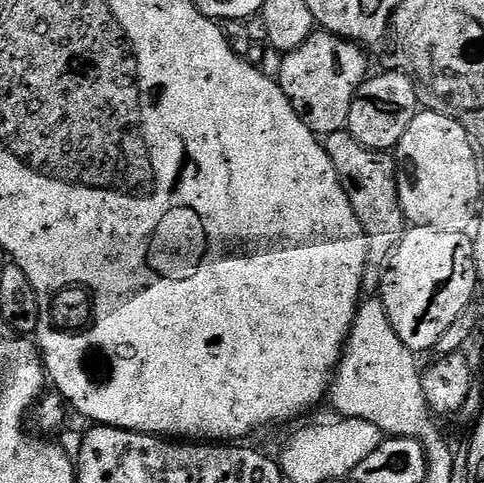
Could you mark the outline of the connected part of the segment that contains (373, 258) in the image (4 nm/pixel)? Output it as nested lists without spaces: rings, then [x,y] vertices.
[[[346,130],[326,136],[323,140],[323,148],[329,154],[341,178],[345,194],[353,206],[353,214],[357,214],[367,235],[367,265],[363,275],[363,296],[378,297],[379,288],[383,285],[383,274],[387,271],[395,249],[399,247],[403,233],[409,227],[409,222],[403,217],[403,207],[399,201],[395,157],[390,151],[378,152],[361,146]]]

